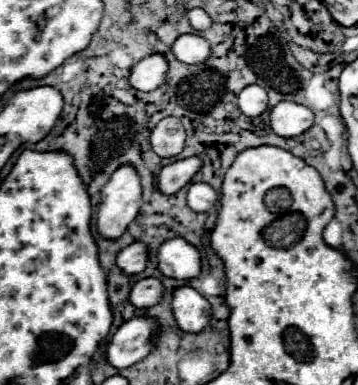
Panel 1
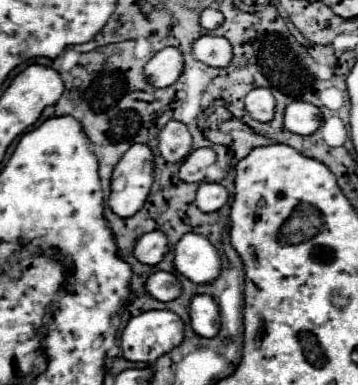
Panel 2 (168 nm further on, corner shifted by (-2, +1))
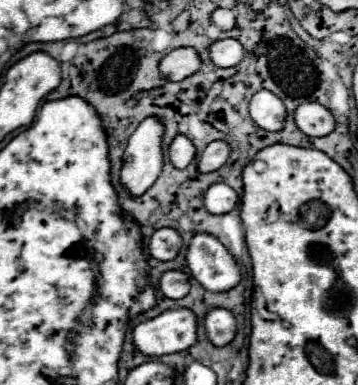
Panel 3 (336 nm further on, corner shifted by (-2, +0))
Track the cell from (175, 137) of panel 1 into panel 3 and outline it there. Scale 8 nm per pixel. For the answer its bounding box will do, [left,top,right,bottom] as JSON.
[168,134,196,168]

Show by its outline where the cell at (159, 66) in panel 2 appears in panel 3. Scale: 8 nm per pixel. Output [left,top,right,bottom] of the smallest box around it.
[160,48,202,82]

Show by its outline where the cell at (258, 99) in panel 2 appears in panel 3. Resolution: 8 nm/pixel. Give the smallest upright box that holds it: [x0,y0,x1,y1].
[250,90,286,130]

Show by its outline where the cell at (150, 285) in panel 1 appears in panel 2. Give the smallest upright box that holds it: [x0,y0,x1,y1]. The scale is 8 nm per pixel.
[146,271,182,301]

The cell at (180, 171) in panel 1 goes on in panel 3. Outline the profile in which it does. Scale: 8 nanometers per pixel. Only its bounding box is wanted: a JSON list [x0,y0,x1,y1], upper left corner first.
[196,140,230,174]

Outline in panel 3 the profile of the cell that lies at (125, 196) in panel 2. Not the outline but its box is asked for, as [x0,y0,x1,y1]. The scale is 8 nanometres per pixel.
[120,118,162,196]

